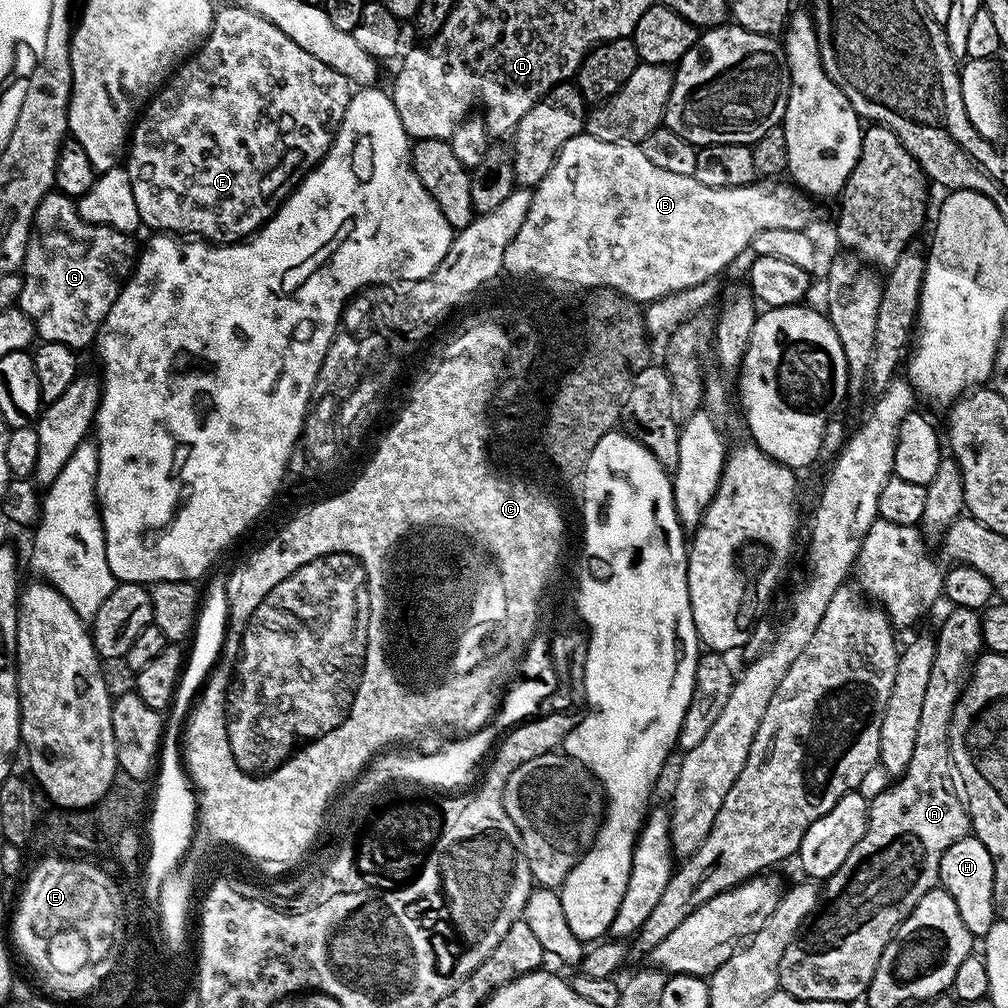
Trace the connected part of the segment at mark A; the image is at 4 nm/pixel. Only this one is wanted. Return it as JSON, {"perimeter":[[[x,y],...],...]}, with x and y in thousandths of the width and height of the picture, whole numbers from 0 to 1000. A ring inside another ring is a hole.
{"perimeter":[[[945,602],[943,606],[944,608],[933,619],[933,628],[928,628],[927,631],[929,636],[927,665],[923,665],[923,678],[919,680],[919,693],[915,695],[915,708],[911,715],[911,732],[907,735],[907,748],[903,751],[903,760],[899,760],[897,767],[888,776],[882,777],[881,782],[875,784],[875,788],[871,788],[863,795],[861,799],[861,821],[855,827],[855,831],[851,831],[851,839],[847,839],[847,843],[843,843],[843,848],[839,851],[839,855],[835,855],[835,859],[831,859],[828,867],[823,872],[816,874],[815,885],[820,892],[798,914],[797,921],[786,932],[784,938],[780,938],[780,946],[776,946],[773,979],[777,983],[783,984],[788,990],[796,990],[797,992],[831,992],[834,994],[849,992],[852,988],[854,991],[860,985],[863,974],[867,970],[867,962],[871,962],[871,950],[875,950],[875,942],[879,942],[883,931],[889,926],[890,919],[904,907],[907,899],[911,899],[911,895],[921,884],[930,880],[933,871],[935,847],[938,847],[938,843],[942,843],[942,839],[946,839],[946,835],[950,835],[956,829],[961,828],[960,803],[953,787],[950,785],[949,775],[946,773],[944,751],[940,744],[940,725],[944,715],[944,705],[948,695],[952,693],[952,688],[955,687],[957,679],[960,678],[962,661],[967,659],[969,651],[973,650],[976,643],[976,634],[974,633],[974,621],[972,620],[973,608],[969,604]]]}

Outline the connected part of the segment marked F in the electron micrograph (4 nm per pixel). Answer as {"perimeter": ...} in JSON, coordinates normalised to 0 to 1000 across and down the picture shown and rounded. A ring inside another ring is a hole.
{"perimeter":[[[227,6],[219,12],[217,9],[211,15],[210,32],[206,39],[193,54],[178,64],[174,74],[148,98],[131,128],[129,146],[125,151],[125,166],[129,173],[129,185],[133,185],[133,201],[137,204],[140,223],[144,227],[152,226],[150,229],[155,232],[178,232],[183,236],[197,236],[213,243],[241,240],[247,234],[254,233],[299,179],[321,158],[329,144],[330,135],[337,128],[343,105],[349,100],[350,90],[350,84],[339,73],[335,73],[335,69],[327,69],[323,62],[315,62],[312,54],[304,54],[304,50],[288,42],[288,38],[284,38],[284,34],[280,34],[272,22],[264,22],[264,18],[243,8]]]}

